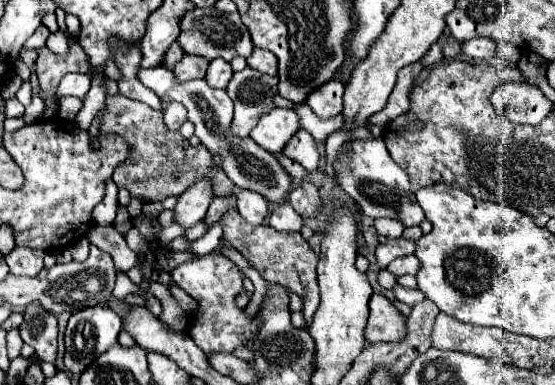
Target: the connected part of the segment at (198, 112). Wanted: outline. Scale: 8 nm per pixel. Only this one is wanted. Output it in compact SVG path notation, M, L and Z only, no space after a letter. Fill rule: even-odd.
M163 65L155 69L139 69L137 73L139 81L153 89L161 99L179 101L187 109L187 119L195 123L195 135L201 139L201 143L217 157L221 157L221 167L225 175L239 187L239 189L251 189L261 193L269 203L279 205L287 201L289 189L291 189L291 177L281 167L281 163L263 147L259 147L251 137L235 137L231 133L231 121L233 121L233 101L229 99L225 89L211 89L205 79L187 81L183 85L175 83L173 73L165 69Z

